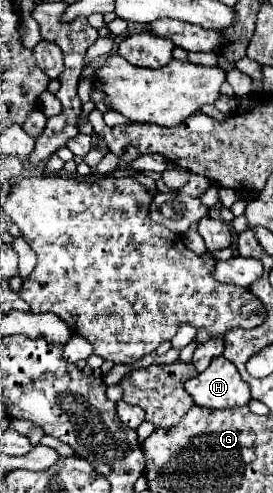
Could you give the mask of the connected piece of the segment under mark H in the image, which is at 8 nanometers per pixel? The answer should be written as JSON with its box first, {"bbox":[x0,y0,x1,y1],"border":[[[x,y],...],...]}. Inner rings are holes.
{"bbox":[186,356,250,410],"border":[[[224,356],[214,358],[202,374],[190,378],[186,392],[198,406],[212,410],[246,406],[250,402],[250,388]]]}

